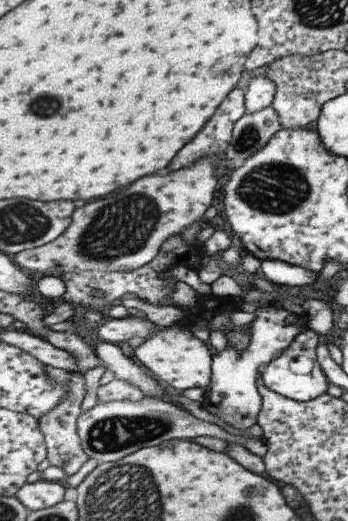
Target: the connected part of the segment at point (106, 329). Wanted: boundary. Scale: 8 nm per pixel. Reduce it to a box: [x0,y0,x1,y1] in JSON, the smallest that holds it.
[96,317,162,343]

